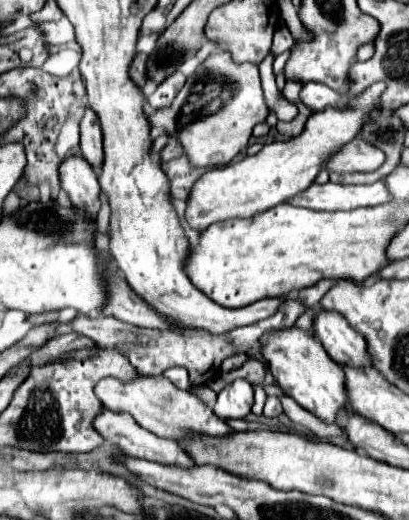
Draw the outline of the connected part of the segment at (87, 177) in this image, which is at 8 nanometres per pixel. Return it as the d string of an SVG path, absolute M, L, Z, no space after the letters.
M68 156L60 162L60 184L68 192L74 206L96 216L100 210L100 184L92 166L82 156Z

